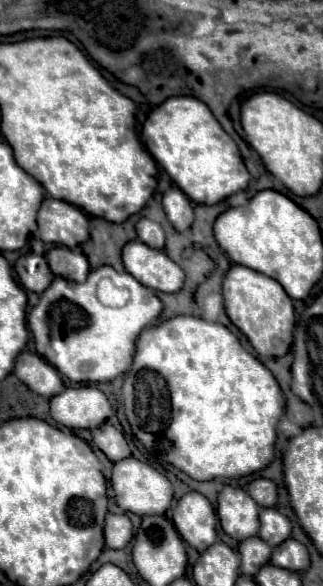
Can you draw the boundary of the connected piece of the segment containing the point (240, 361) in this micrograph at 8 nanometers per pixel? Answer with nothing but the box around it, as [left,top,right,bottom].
[124,315,284,481]

